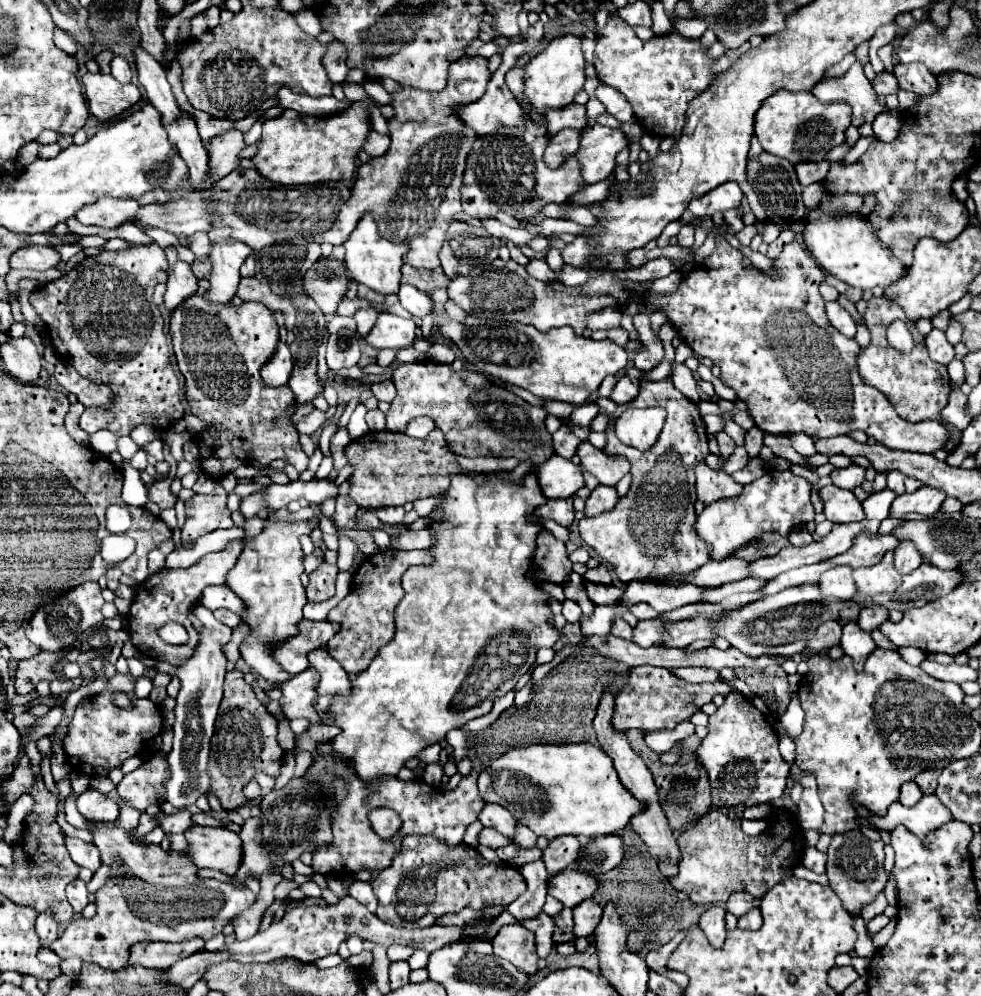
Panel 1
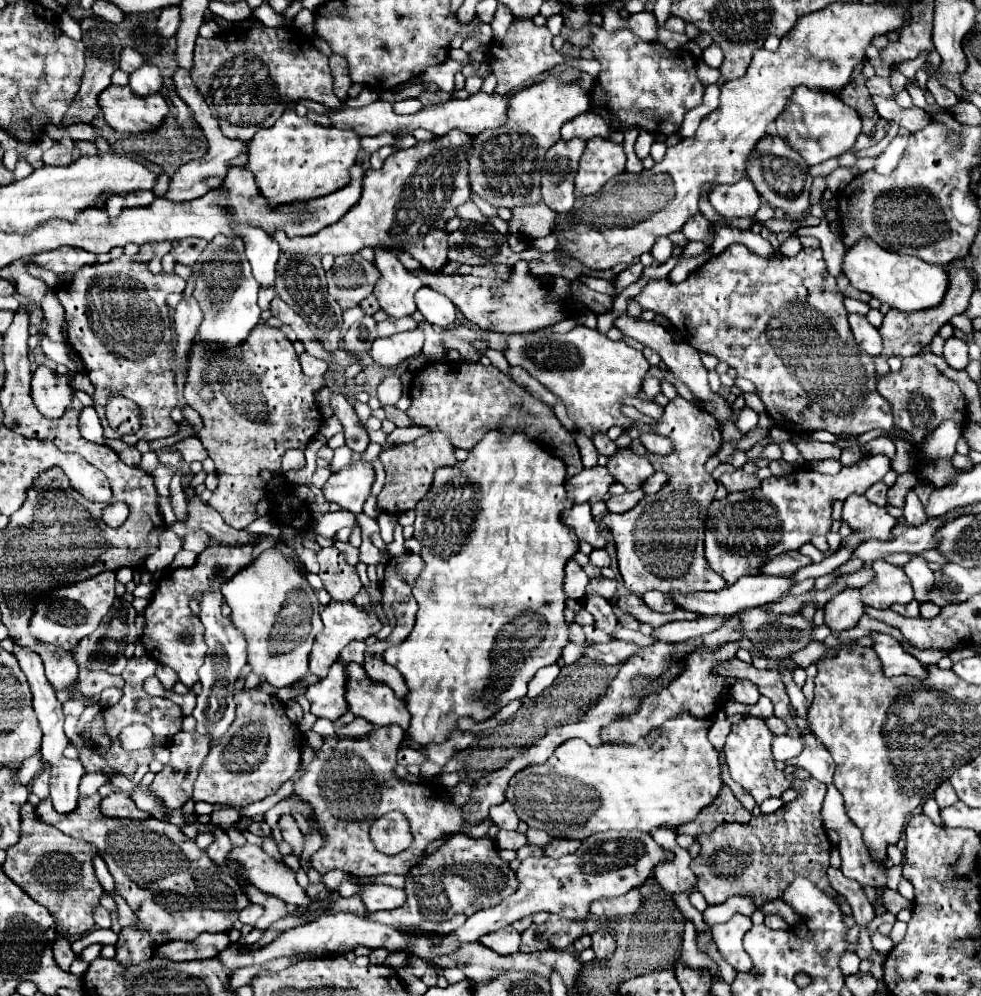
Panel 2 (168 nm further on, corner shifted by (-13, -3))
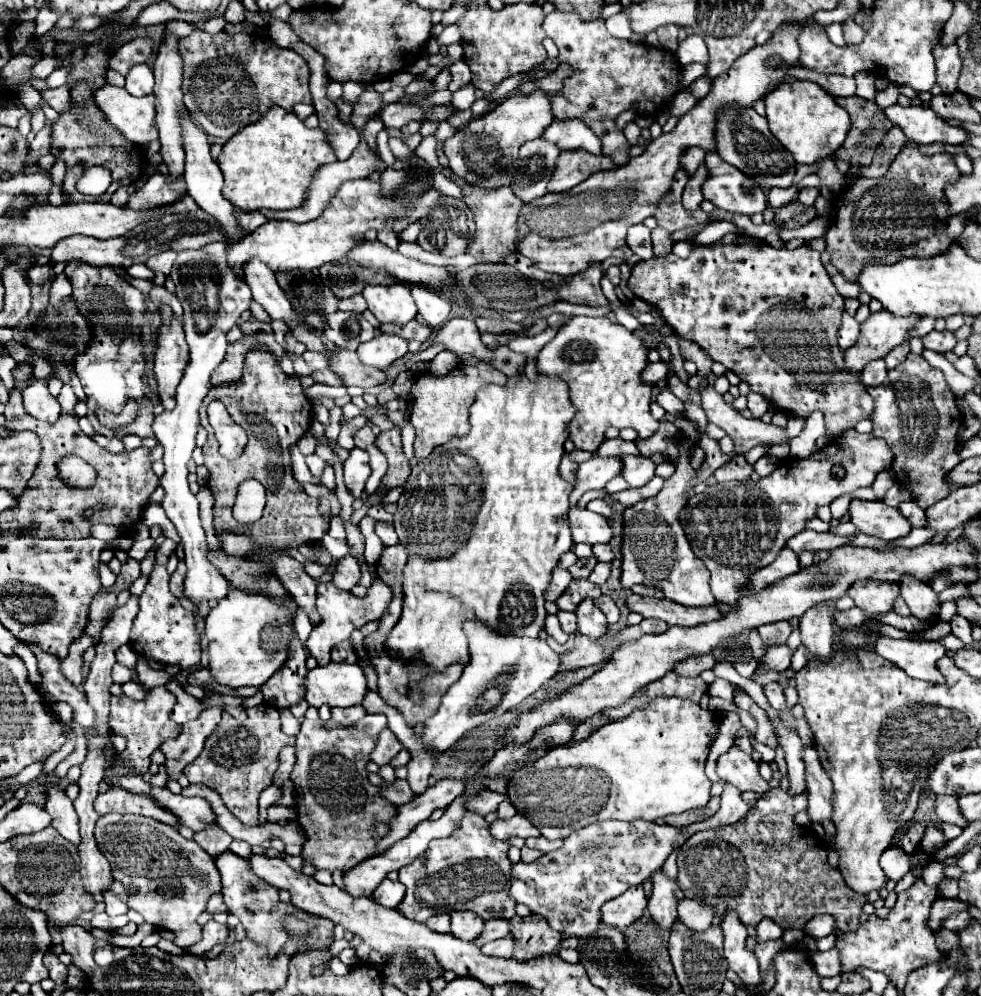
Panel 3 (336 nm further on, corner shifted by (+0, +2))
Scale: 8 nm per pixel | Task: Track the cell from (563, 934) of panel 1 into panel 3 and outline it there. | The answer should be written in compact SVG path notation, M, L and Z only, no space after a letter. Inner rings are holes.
M530 914L526 918L514 916L510 932L516 940L514 958L520 960L552 954L562 942L562 934L556 934L556 930L552 930L552 926L548 926L548 922L544 922L544 918L538 914Z

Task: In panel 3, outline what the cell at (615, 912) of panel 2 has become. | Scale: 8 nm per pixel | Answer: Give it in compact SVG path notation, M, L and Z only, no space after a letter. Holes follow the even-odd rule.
M632 886L632 890L626 890L624 894L604 902L602 906L602 922L614 928L626 928L634 920L642 916L646 908L646 898L642 886Z

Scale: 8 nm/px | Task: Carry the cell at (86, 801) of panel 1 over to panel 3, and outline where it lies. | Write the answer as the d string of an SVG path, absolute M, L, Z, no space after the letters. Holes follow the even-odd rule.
M108 788L108 792L98 794L98 798L94 802L94 810L98 814L108 814L108 812L142 814L142 816L156 818L156 820L160 820L164 824L170 824L172 828L178 828L176 818L170 812L166 812L164 808L160 808L154 800L134 796L134 794L126 792L126 790L120 790L120 788Z

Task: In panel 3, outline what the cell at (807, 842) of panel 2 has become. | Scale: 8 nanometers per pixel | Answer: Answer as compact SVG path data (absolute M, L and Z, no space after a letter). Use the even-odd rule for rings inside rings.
M772 788L740 822L690 836L678 852L678 882L686 898L704 900L716 906L718 916L732 908L738 912L740 920L750 926L756 926L762 918L772 918L782 928L804 928L814 914L832 914L838 922L836 928L844 932L858 930L858 914L868 902L868 896L848 888L842 874L826 862L826 846L816 838L816 832L810 826L798 826L794 822L794 816L800 810L806 810L806 806L808 790L790 794L788 788Z

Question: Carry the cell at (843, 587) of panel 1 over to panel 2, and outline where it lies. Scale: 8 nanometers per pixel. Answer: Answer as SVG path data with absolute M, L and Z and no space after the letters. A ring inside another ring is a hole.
M845 589L825 605L825 625L833 635L855 627L861 615L863 603L859 599L859 589Z

